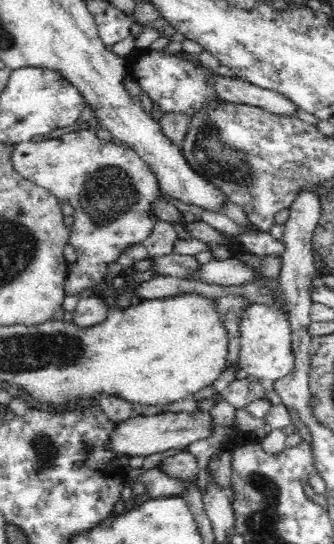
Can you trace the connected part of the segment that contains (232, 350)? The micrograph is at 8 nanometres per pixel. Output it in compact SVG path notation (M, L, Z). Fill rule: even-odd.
M223 296L222 298L215 299L215 311L219 313L219 317L222 317L223 324L227 331L227 367L231 366L231 364L238 364L240 356L239 323L241 314L245 312L245 308L247 308L249 304L253 303L237 296Z

